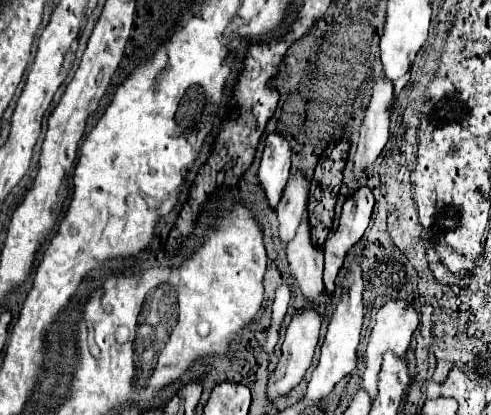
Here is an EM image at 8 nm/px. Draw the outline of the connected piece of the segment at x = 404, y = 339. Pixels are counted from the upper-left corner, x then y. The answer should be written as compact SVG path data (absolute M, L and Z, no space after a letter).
M392 301L392 303L386 303L378 315L376 315L376 323L370 331L370 339L368 339L368 345L366 345L366 369L364 369L364 383L362 387L366 389L366 393L370 395L370 399L376 399L376 379L378 379L378 371L380 371L380 365L382 365L382 357L386 351L392 351L396 357L404 357L408 345L410 345L410 339L412 339L412 333L416 331L418 327L418 313L416 309L406 303L406 301Z

